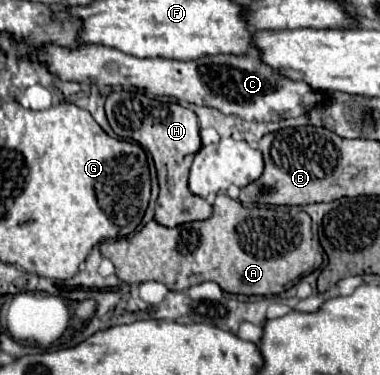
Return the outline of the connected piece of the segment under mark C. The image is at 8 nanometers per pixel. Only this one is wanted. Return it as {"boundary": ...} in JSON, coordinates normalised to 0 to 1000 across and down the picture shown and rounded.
{"boundary":[[[213,117],[197,133],[161,123],[124,123],[92,139],[92,160],[124,165],[129,187],[161,213],[250,219],[287,229],[361,229],[408,256],[455,256],[471,272],[503,272],[518,283],[555,283],[587,304],[618,304],[671,325],[734,325],[745,315],[776,315],[813,299],[824,283],[855,277],[855,251],[813,235],[808,219],[771,219],[729,187],[708,187],[697,165],[671,144],[650,149],[539,149],[503,165],[439,160],[439,155],[355,155],[303,128]]]}

